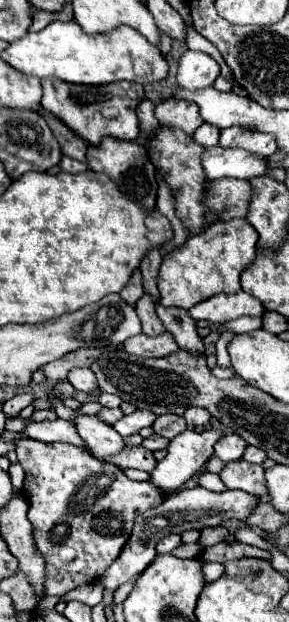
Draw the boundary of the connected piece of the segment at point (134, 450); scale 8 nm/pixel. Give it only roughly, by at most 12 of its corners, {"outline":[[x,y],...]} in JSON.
{"outline":[[126,446],[108,458],[120,468],[152,472],[154,456],[142,446]]}

